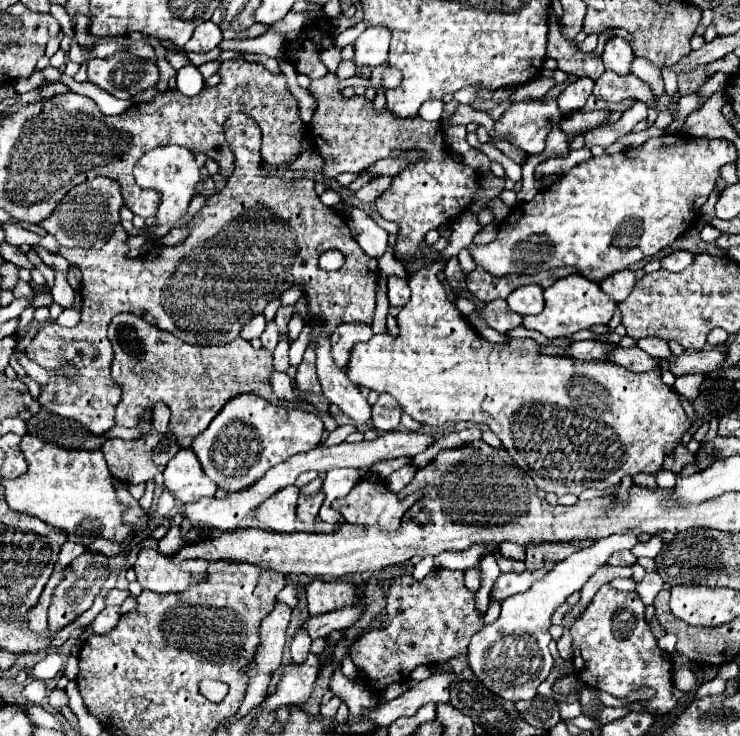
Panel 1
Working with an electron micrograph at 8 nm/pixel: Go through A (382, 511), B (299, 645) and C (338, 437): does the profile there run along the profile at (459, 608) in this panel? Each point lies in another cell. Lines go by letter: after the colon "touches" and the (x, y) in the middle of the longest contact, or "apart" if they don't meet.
A: apart
B: apart
C: apart

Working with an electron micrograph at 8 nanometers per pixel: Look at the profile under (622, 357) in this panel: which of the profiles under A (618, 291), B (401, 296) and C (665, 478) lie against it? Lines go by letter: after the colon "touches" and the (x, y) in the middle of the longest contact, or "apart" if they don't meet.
A: apart
B: apart
C: apart

